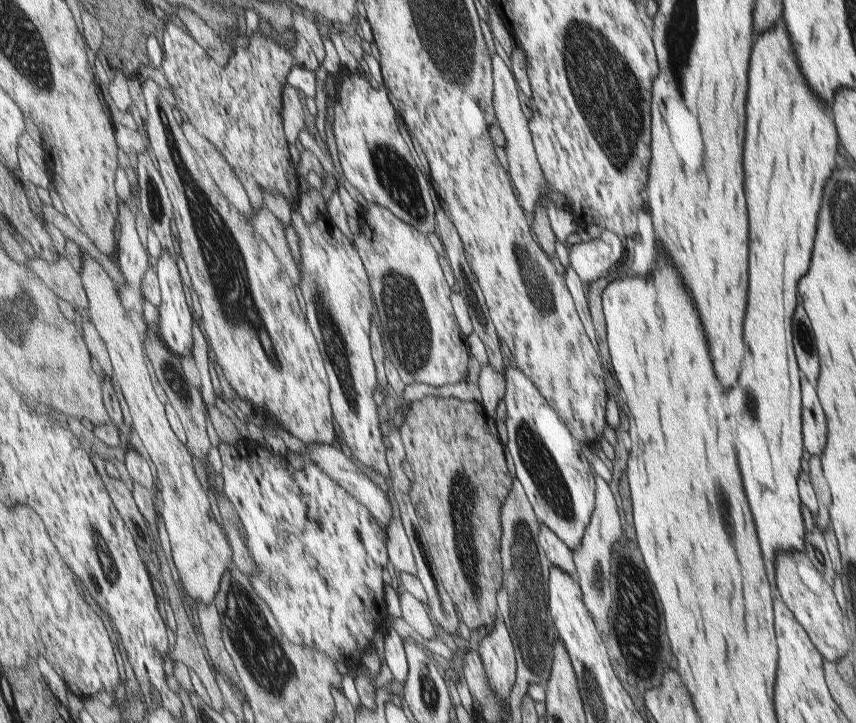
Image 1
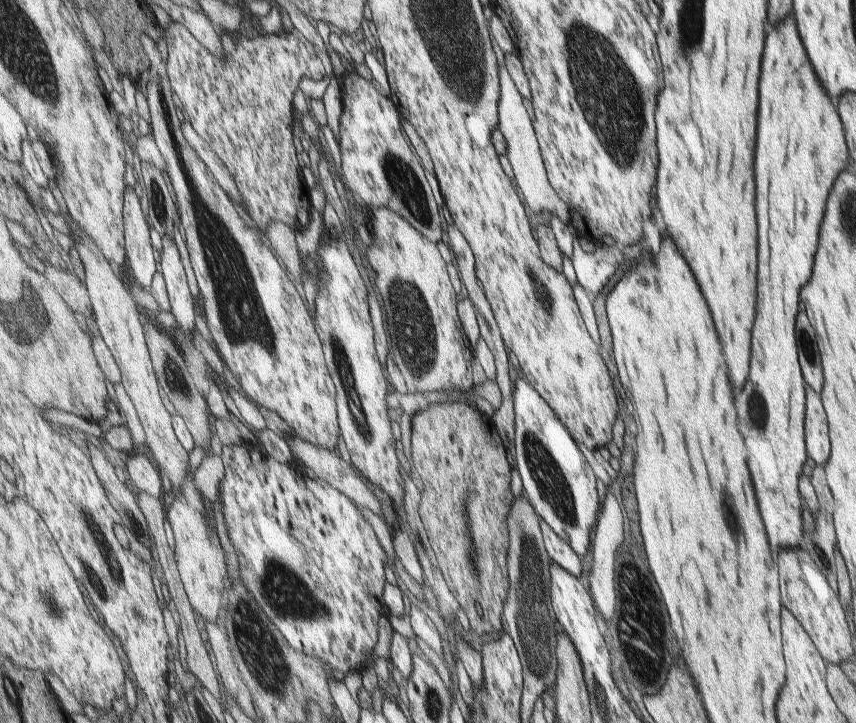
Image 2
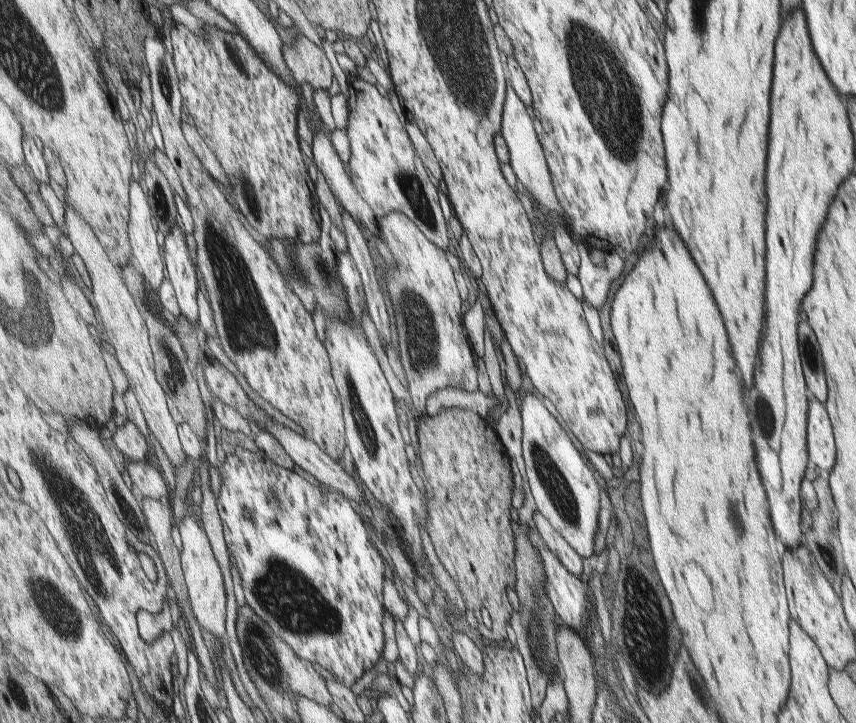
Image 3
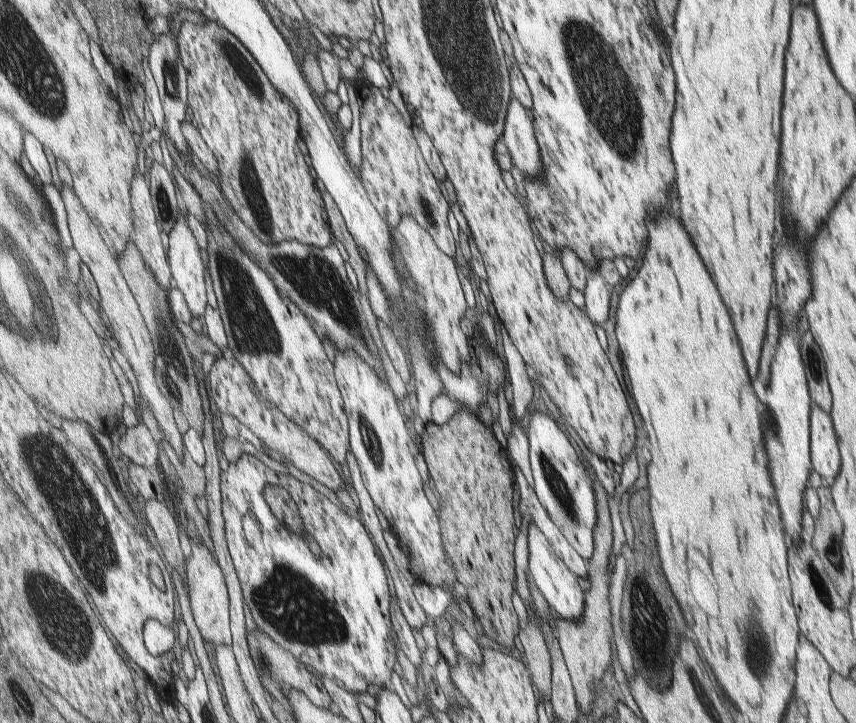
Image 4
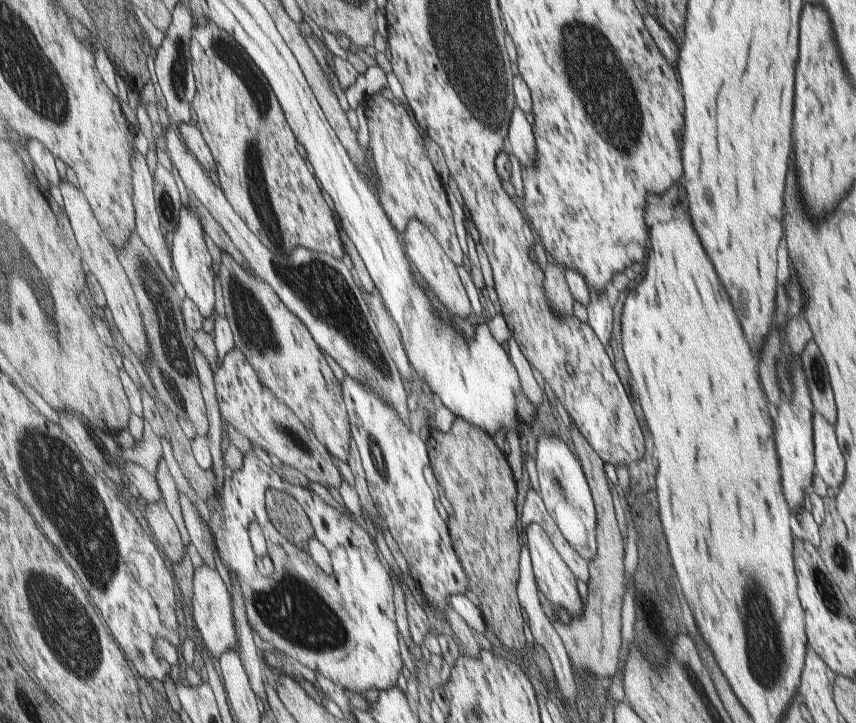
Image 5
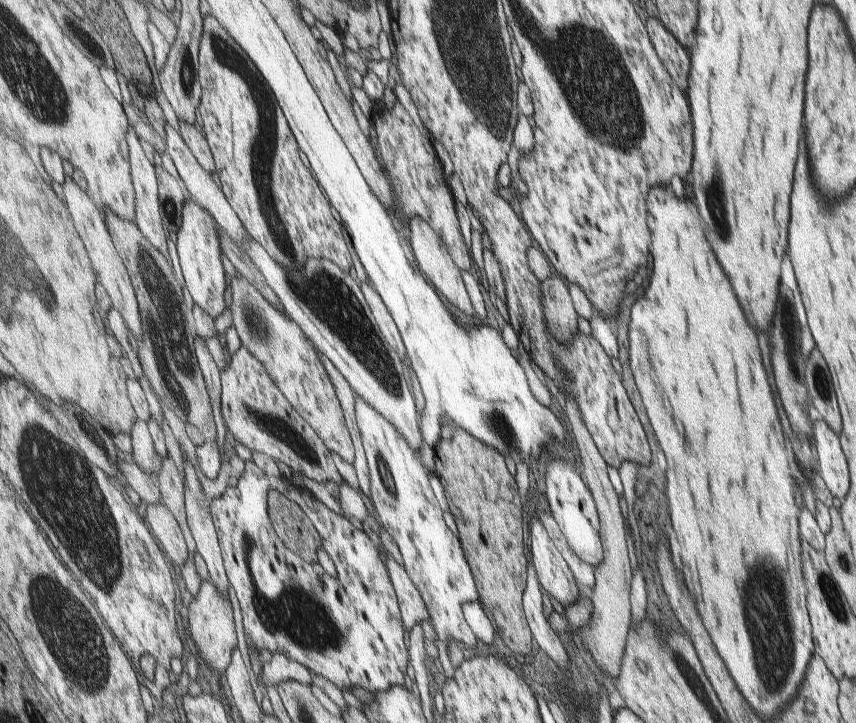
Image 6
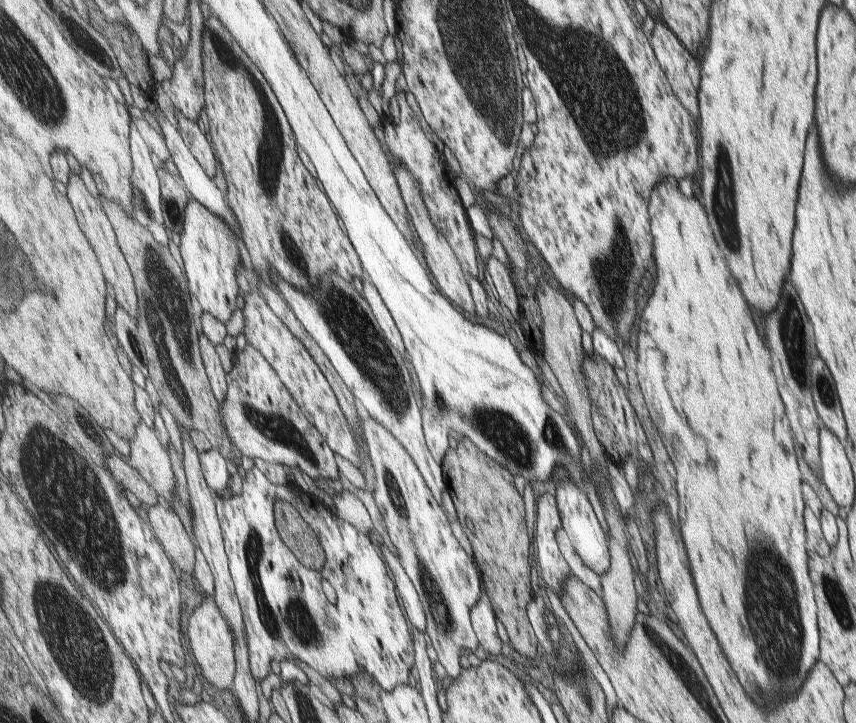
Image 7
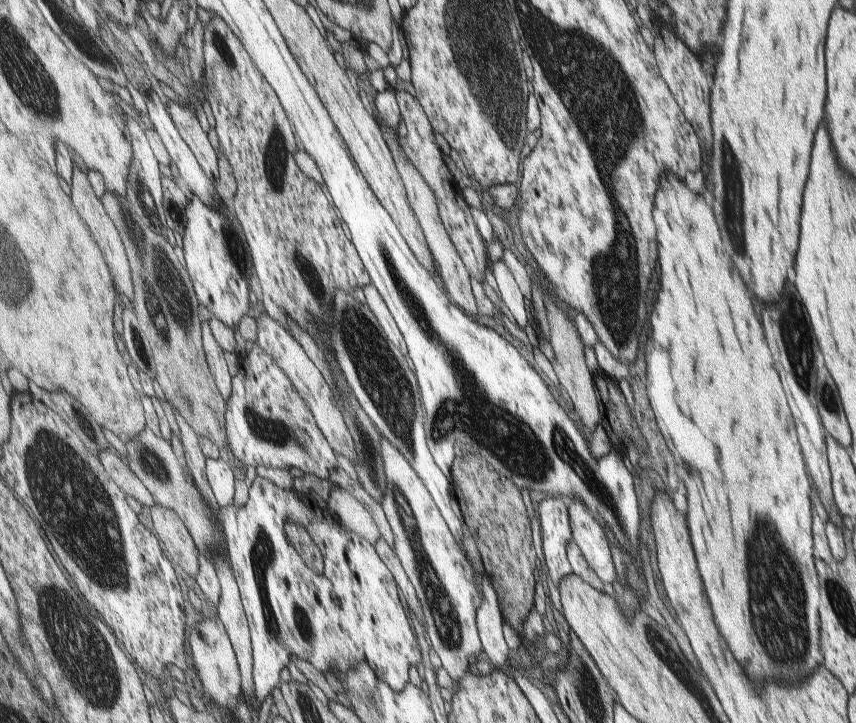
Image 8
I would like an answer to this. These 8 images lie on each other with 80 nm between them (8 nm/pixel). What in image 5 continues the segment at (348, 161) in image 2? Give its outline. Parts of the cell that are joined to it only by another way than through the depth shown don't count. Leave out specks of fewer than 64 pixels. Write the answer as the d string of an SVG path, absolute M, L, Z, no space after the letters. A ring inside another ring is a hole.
M379 94L368 97L363 104L370 134L369 147L377 168L375 186L391 222L403 234L411 219L422 220L436 236L445 252L455 260L455 264L463 264L465 254L457 238L453 210L443 182L437 176L437 170L429 158L429 150L423 138L425 134L419 132L420 128L417 128L409 112L401 105L395 106L393 100L386 100Z

